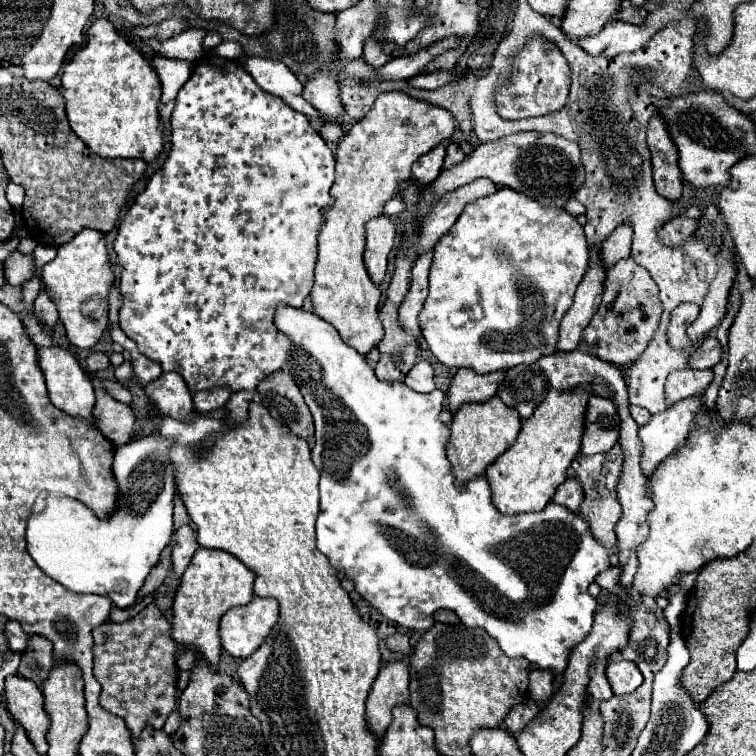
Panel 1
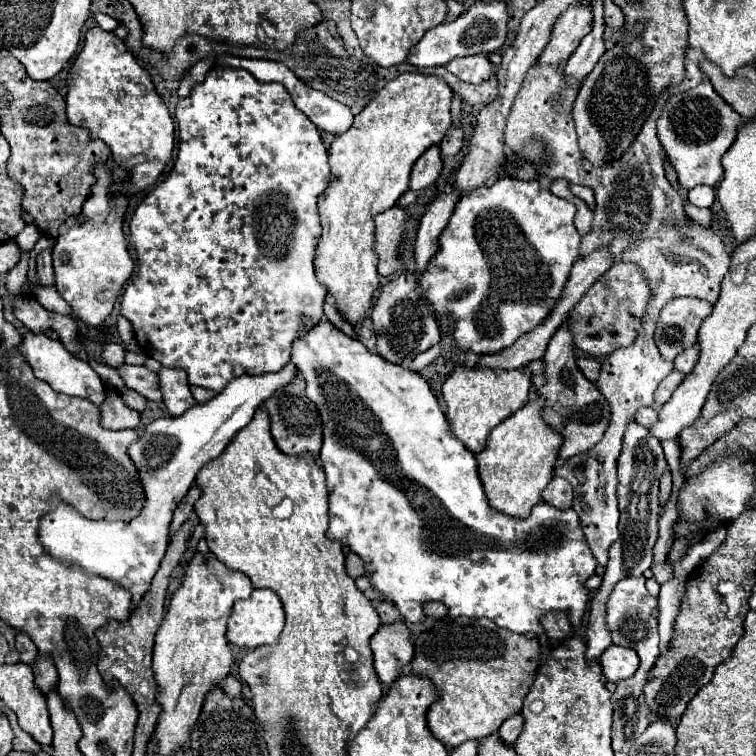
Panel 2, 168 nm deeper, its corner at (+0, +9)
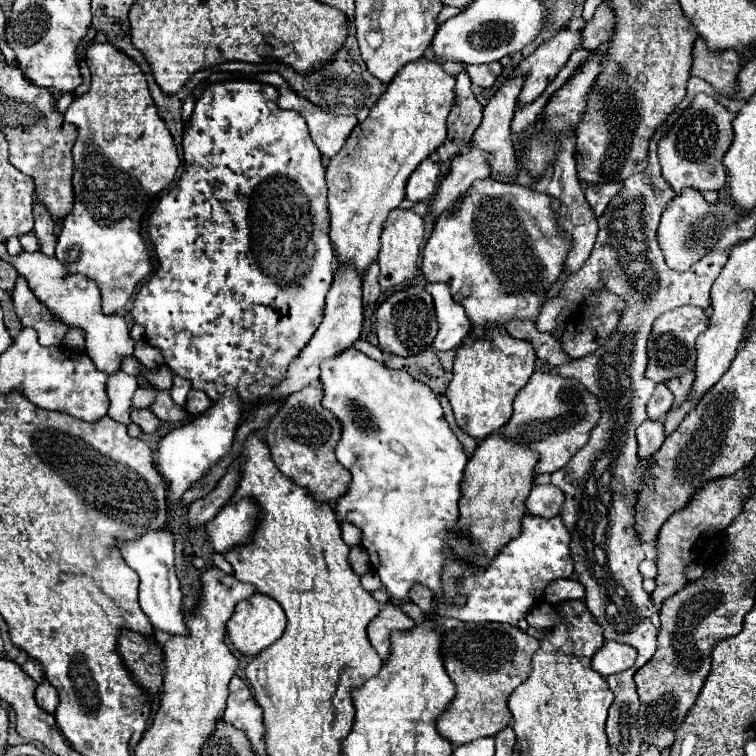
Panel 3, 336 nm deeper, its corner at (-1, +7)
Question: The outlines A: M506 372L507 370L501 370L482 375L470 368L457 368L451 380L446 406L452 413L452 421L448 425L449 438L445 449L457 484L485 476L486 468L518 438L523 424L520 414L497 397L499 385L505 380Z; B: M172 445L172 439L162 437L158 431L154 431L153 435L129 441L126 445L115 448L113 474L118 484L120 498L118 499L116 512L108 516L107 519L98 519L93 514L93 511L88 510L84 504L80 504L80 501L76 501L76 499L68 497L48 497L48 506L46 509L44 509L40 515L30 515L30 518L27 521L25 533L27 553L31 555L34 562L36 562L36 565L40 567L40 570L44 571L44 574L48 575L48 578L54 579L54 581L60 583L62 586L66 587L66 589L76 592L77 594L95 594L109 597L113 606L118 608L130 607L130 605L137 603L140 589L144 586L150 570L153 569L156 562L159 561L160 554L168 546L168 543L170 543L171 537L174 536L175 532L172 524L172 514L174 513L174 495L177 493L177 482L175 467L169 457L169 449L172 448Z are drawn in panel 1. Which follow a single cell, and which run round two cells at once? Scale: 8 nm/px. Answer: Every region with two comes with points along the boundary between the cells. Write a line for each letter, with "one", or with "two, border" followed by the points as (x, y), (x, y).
A: two, border (496, 395), (494, 394), (485, 400), (464, 402), (453, 414)
B: one

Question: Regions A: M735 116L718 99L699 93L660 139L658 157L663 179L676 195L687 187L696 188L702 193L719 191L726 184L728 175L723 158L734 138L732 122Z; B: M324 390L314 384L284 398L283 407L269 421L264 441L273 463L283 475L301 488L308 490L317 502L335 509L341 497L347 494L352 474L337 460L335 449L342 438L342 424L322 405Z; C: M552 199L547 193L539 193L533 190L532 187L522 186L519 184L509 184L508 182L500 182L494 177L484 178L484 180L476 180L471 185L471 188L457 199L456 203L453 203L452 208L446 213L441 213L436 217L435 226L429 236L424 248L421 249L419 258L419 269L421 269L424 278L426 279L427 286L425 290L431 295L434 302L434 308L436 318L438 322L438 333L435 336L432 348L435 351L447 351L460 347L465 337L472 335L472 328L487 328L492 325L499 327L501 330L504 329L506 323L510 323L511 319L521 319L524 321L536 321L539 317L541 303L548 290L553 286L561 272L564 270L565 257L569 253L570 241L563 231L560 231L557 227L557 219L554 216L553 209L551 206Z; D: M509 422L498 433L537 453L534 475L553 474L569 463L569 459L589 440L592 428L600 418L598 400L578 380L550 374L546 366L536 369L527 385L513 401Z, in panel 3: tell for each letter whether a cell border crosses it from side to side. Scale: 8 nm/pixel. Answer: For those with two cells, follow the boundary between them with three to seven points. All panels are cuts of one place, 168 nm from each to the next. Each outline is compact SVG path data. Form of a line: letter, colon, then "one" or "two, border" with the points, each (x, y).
A: one
B: one
C: two, border (428, 283), (430, 281), (443, 281), (446, 283), (452, 297), (464, 309), (472, 327)
D: one

